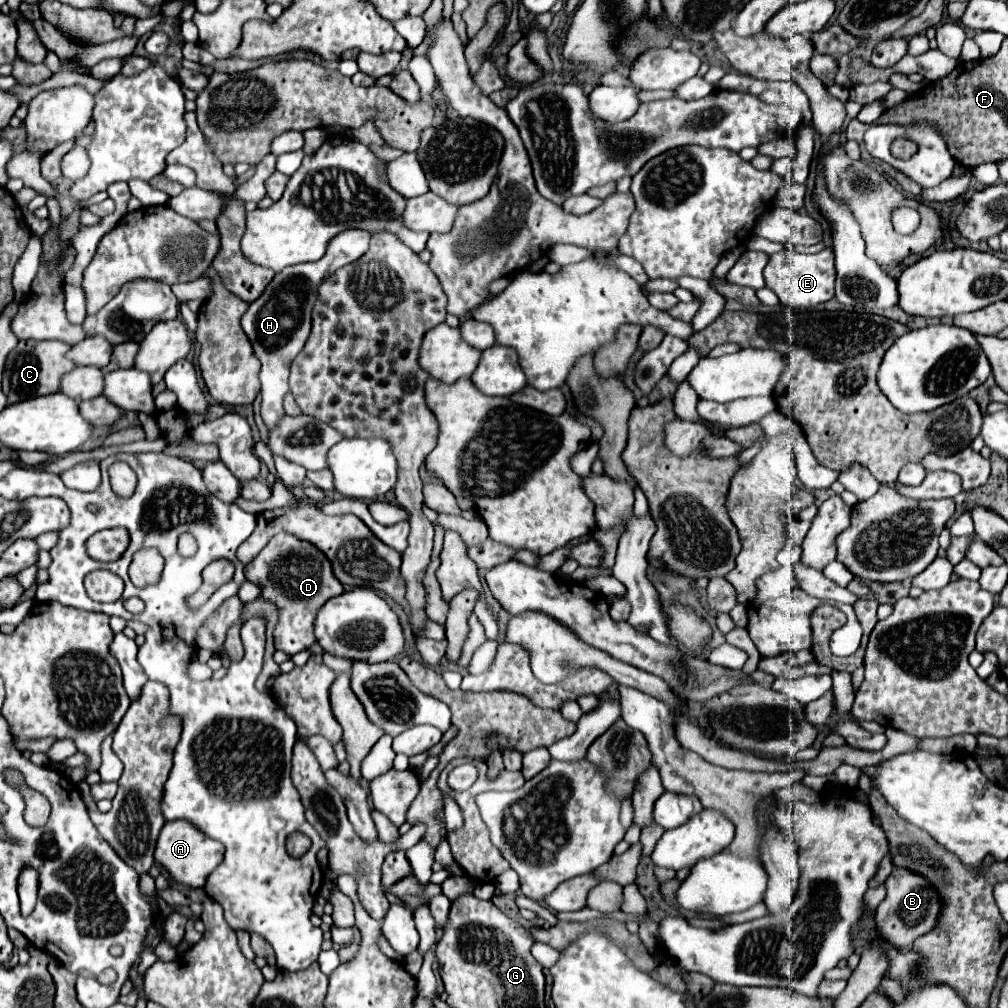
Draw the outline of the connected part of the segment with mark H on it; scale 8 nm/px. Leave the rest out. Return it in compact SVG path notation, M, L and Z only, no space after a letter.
M346 229L332 237L326 247L326 255L316 263L300 263L282 269L268 283L264 293L250 303L248 311L242 315L242 329L248 335L256 357L262 363L260 369L260 393L262 393L262 419L268 427L276 425L276 419L284 415L282 399L288 393L288 369L292 359L304 347L310 333L310 311L316 303L316 289L324 277L332 275L336 269L354 263L368 251L370 233L364 229Z

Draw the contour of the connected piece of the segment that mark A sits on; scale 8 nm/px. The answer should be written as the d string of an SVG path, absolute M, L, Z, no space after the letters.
M166 821L164 829L160 831L160 837L158 837L154 857L156 857L156 863L162 865L172 875L172 879L176 879L178 883L184 883L192 889L200 889L200 887L204 887L208 875L222 861L224 845L220 841L210 839L208 835L204 835L200 829L196 829L188 821Z

